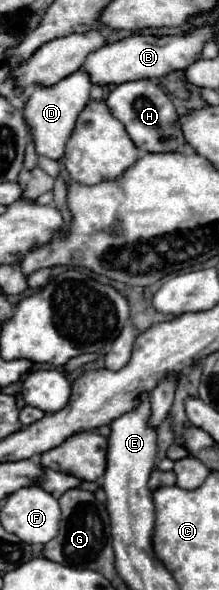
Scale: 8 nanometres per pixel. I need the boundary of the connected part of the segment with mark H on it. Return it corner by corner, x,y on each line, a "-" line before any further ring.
135,80
119,84
105,100
111,114
125,126
131,140
143,152
181,152
185,142
177,128
177,112
169,96
153,80

